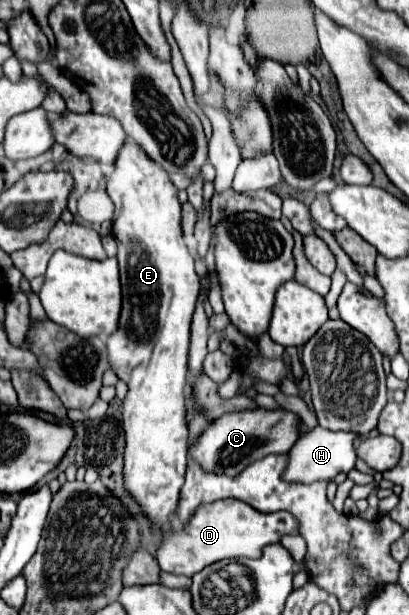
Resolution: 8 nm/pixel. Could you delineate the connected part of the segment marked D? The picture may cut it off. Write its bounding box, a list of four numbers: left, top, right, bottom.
[156,499,298,577]

